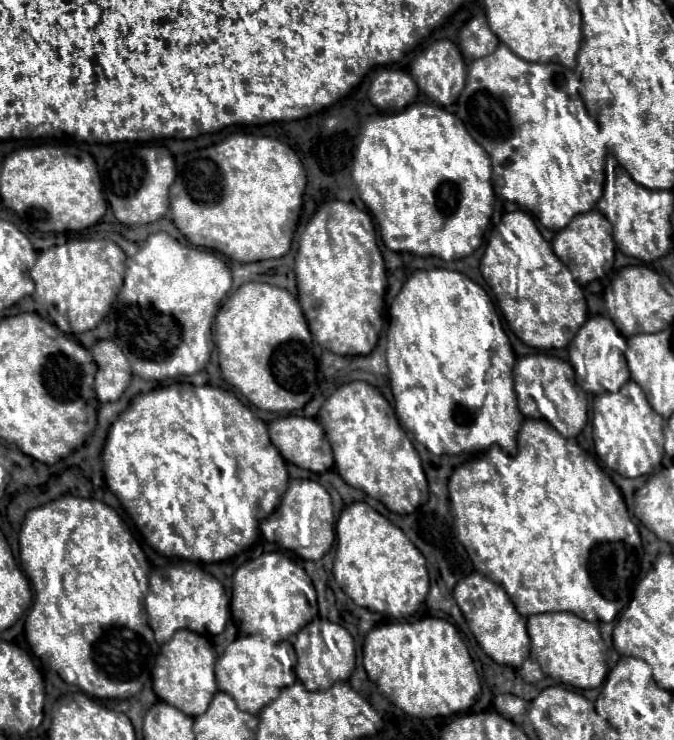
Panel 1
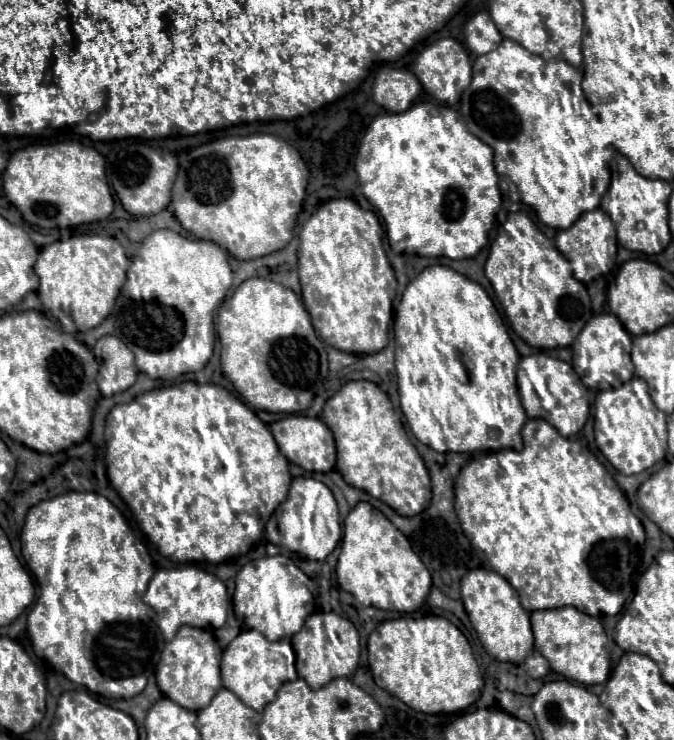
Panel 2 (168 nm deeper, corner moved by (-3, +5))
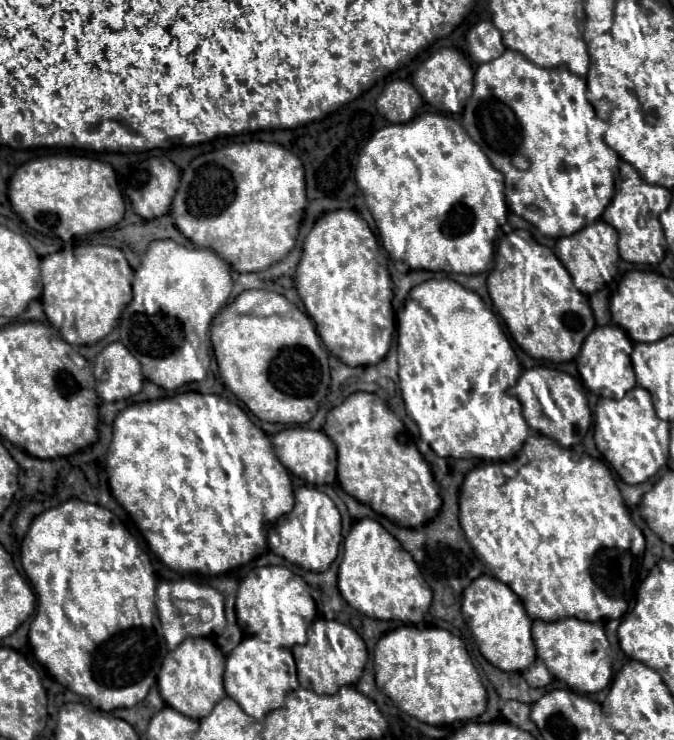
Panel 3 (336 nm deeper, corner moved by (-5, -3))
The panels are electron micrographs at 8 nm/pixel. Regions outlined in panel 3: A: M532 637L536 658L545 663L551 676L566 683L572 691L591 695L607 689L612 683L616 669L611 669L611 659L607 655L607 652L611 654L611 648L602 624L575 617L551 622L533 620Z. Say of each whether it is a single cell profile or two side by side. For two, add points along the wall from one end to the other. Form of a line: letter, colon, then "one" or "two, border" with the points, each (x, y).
A: one

